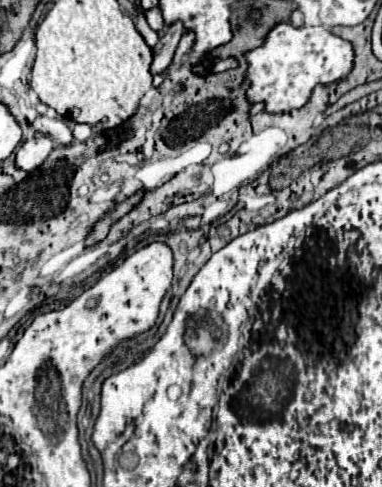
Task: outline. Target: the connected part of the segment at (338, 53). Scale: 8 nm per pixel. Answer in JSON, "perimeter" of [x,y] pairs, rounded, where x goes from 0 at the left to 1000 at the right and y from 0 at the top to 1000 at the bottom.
{"perimeter":[[[741,43],[699,68],[683,97],[647,105],[641,121],[641,170],[652,175],[647,207],[657,207],[657,216],[694,211],[699,232],[751,232],[798,220],[830,175],[908,162],[908,150],[924,142],[929,105],[914,84],[872,72],[866,60],[846,51],[772,55],[767,47]]]}

